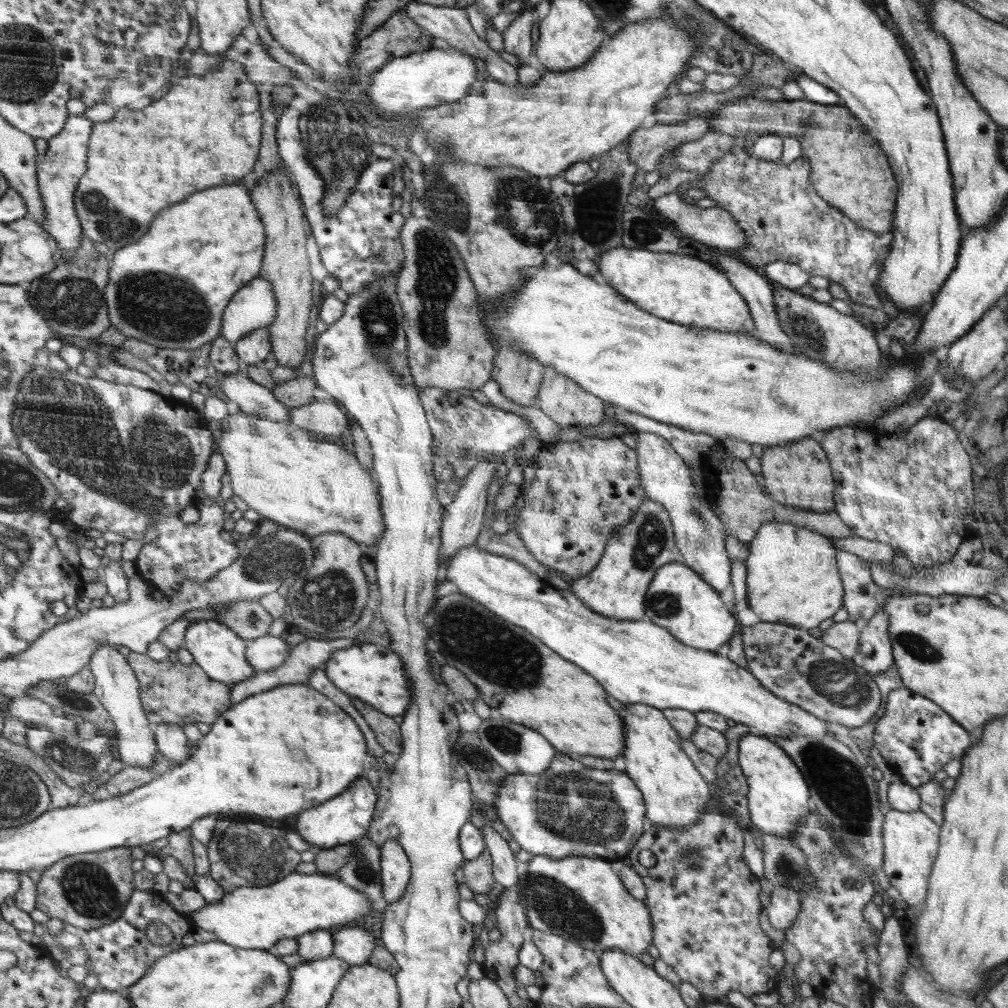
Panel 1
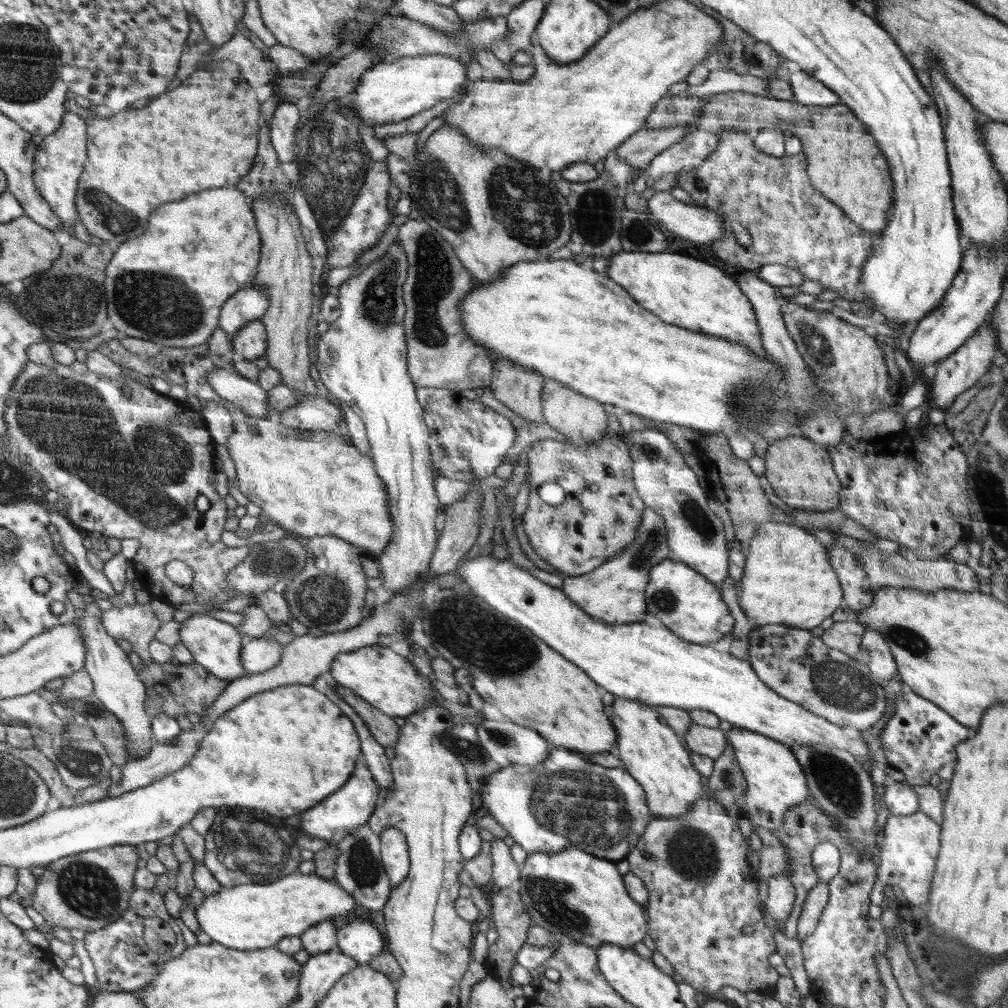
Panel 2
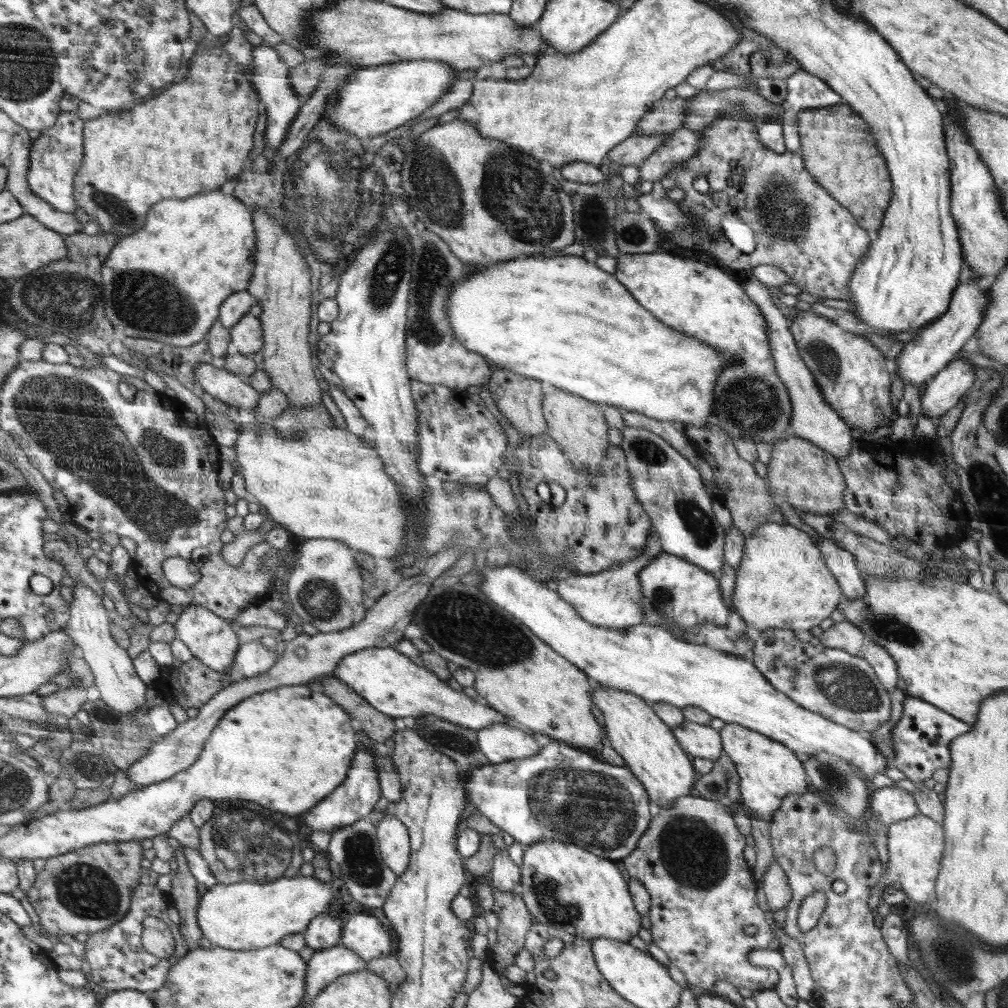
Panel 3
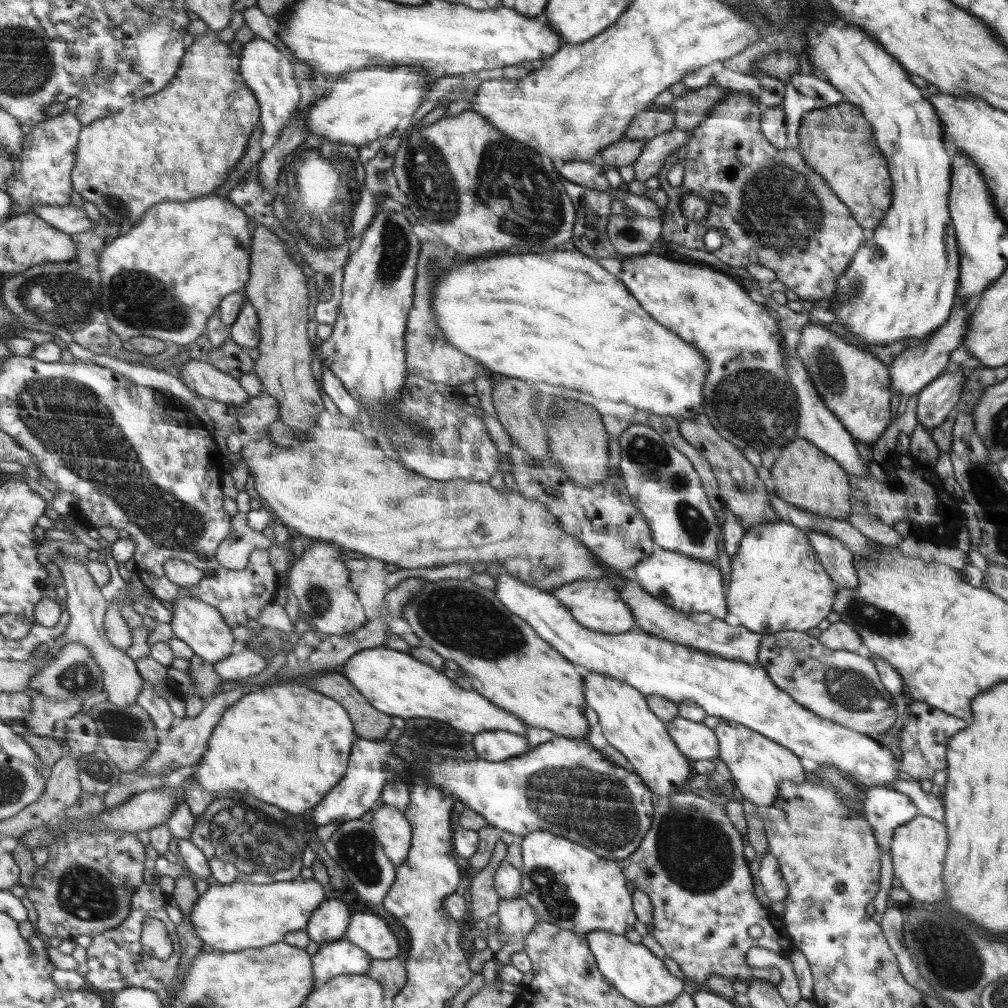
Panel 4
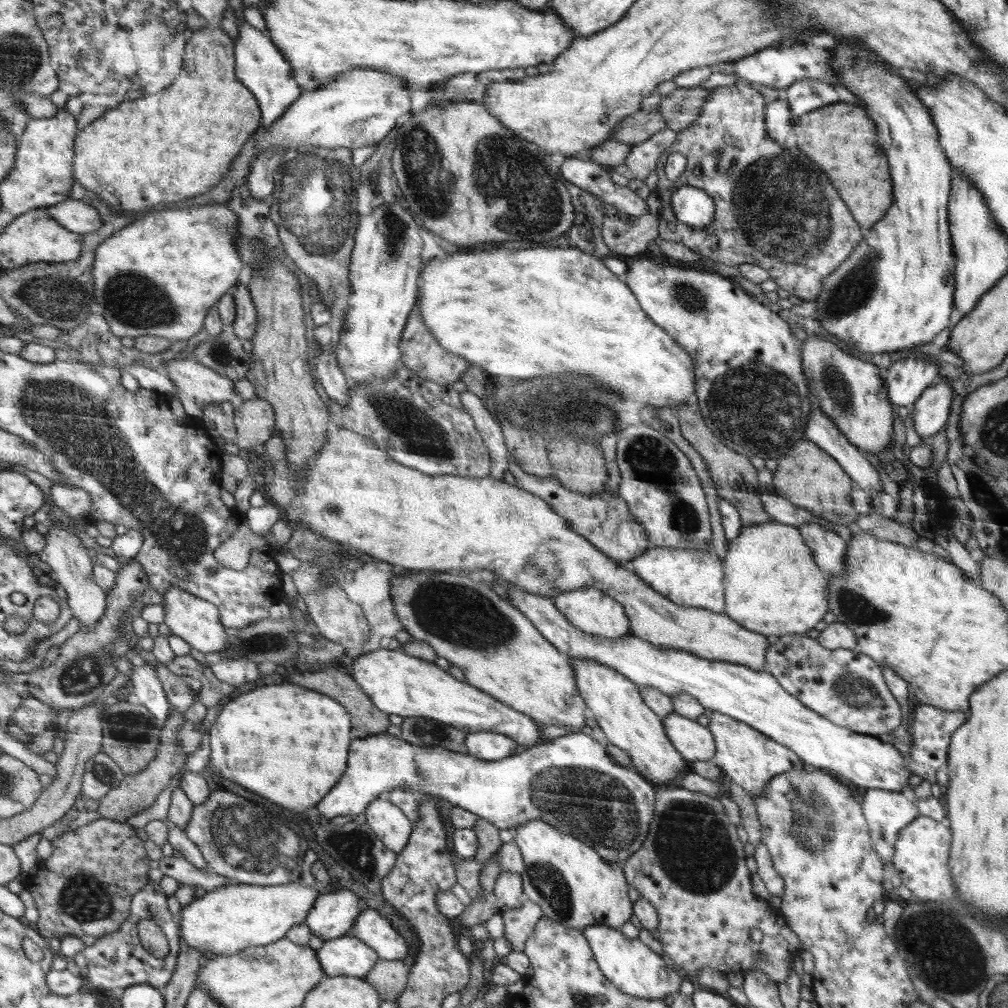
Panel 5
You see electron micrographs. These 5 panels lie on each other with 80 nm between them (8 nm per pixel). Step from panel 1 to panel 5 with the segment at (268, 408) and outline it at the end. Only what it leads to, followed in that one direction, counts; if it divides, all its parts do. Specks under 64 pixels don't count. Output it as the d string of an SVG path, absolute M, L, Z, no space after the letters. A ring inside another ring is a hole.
M193 359L172 360L167 371L172 377L172 381L176 383L176 387L178 387L176 394L180 398L182 406L186 409L201 411L210 403L241 402L236 395L236 391L234 391L234 382Z

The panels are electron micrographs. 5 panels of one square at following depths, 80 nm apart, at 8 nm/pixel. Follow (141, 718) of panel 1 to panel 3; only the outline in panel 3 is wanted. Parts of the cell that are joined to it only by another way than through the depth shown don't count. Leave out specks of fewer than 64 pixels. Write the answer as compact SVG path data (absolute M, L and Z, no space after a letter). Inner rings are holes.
M74 583L72 586L75 599L72 602L70 622L64 631L70 633L76 641L76 646L84 650L84 658L91 666L96 678L95 687L99 690L102 700L108 706L124 715L135 715L148 698L148 687L141 669L141 662L132 659L130 652L115 639L112 632L112 615L104 606L104 598L98 596L90 586Z

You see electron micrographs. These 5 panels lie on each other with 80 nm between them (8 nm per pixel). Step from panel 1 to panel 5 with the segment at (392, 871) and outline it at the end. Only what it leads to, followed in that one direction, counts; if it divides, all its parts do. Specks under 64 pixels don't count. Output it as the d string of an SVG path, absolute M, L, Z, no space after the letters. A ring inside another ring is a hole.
M384 795L380 796L367 811L364 812L366 825L388 850L397 856L406 848L412 832L412 824L402 810L388 802Z

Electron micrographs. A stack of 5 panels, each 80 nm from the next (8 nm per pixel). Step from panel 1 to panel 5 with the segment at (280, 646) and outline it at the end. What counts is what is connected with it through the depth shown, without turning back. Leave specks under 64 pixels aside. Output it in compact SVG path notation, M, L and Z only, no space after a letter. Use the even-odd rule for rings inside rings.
M228 658L223 661L212 662L209 667L212 668L214 676L220 682L227 682L233 686L240 686L246 682L252 682L259 678L258 666L249 658Z

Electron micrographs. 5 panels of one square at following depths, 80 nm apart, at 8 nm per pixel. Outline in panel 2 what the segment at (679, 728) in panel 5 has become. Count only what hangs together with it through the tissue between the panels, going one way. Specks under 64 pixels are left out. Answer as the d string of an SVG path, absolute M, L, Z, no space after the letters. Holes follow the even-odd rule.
M692 723L684 735L684 744L692 752L703 754L716 760L727 747L725 731L701 724Z

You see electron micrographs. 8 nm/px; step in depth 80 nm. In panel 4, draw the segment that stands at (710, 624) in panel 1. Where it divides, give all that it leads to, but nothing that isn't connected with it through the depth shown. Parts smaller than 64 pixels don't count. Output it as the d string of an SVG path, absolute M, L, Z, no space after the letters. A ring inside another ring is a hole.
M656 547L647 559L635 564L634 576L644 592L684 614L708 613L724 619L729 611L726 610L727 600L724 600L726 590L722 584L722 572L710 561Z

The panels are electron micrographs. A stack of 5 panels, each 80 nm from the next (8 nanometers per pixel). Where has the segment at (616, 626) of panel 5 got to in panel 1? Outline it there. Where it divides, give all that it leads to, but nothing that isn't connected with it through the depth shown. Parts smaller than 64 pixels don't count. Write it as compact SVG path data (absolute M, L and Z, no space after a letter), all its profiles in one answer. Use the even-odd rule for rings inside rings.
M646 500L635 516L632 516L628 523L613 528L612 534L598 566L582 579L575 579L570 585L570 592L604 616L616 620L640 620L646 616L646 595L650 590L651 580L655 578L655 572L665 564L674 563L680 556L679 547L675 544L675 531L670 513L659 502Z

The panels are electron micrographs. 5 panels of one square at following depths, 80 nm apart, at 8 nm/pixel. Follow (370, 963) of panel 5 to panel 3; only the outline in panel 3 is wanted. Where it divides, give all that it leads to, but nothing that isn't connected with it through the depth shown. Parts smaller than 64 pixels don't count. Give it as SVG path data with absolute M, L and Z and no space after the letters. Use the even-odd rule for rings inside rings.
M337 945L336 948L326 948L314 953L307 962L307 988L303 996L303 1007L311 1006L312 999L322 994L339 976L363 971L367 963L357 952Z

